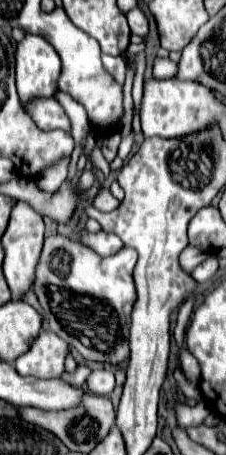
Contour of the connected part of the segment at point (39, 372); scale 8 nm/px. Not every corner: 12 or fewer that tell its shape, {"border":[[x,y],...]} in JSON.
{"border":[[42,331],[16,359],[16,371],[54,379],[64,371],[68,343]]}

